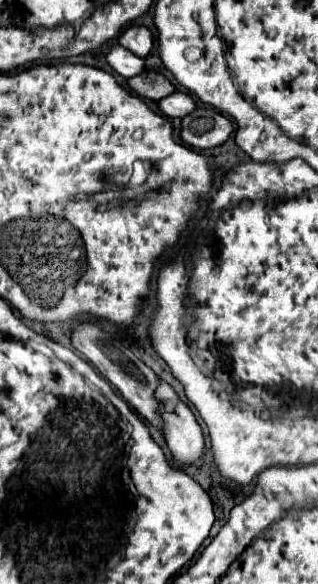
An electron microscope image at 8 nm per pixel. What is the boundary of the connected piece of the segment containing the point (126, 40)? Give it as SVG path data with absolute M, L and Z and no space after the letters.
M132 24L128 28L124 28L118 36L118 44L124 46L126 50L134 52L136 56L144 58L148 56L148 52L152 50L152 32L144 26L138 26L138 24Z

